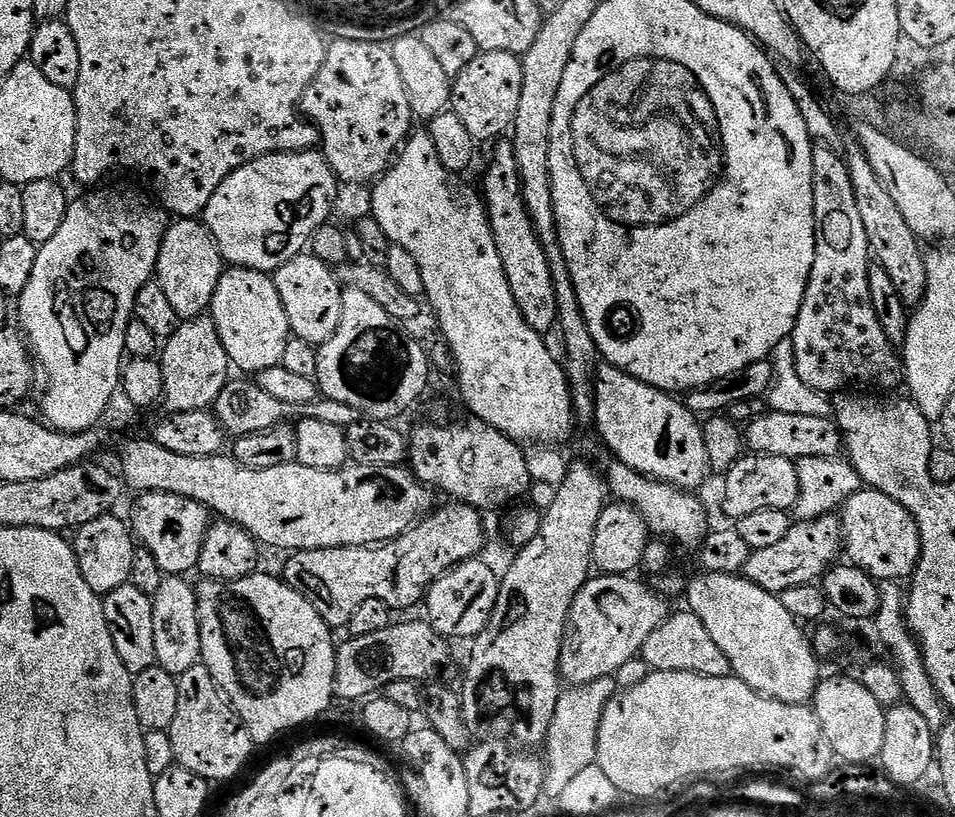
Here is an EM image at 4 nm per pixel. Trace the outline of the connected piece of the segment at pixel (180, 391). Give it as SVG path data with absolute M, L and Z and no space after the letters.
M207 315L197 316L194 320L185 320L177 327L173 336L167 337L165 346L162 348L162 355L159 357L158 363L162 374L164 375L164 394L162 397L163 407L168 407L169 413L177 412L202 412L213 407L215 400L222 390L229 384L230 361L224 355L224 347L222 342L216 335L215 327L210 326L210 320Z

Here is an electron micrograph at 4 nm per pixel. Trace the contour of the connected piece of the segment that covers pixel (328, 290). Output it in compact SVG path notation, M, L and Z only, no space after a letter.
M301 254L277 268L274 279L278 294L282 298L282 306L286 310L288 327L295 339L297 336L308 344L319 346L340 331L346 298L340 293L342 285L336 278L333 265L322 262L311 254Z

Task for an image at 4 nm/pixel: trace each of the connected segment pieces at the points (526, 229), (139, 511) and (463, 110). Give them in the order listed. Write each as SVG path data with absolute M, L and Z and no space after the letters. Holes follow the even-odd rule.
M505 146L493 154L492 165L484 176L482 200L486 205L488 225L492 228L494 242L502 258L502 266L506 270L506 278L510 282L510 290L514 294L514 302L518 302L522 318L526 318L526 322L533 330L548 334L551 328L553 331L557 327L560 308L556 304L554 278L550 274L546 250L536 237L532 219L524 209L520 171L516 168L516 153L511 147Z
M145 492L135 497L130 527L135 539L148 547L150 555L156 559L161 573L169 576L188 574L200 563L202 546L210 527L210 513L203 504L178 494L165 492ZM209 519L209 520L208 520Z
M481 52L454 77L451 111L462 118L462 126L478 142L496 140L503 132L513 131L518 118L518 102L522 102L523 59L509 52Z

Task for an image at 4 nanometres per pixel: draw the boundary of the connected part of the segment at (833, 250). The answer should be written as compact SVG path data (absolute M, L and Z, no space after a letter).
M840 212L840 216L828 216L828 224L818 224L814 266L802 310L796 319L796 328L790 337L796 355L798 378L802 378L802 382L814 390L833 394L844 392L847 388L892 388L896 383L901 383L904 366L892 341L883 333L878 314L875 313L869 267L870 249L866 226L862 226L862 214Z

